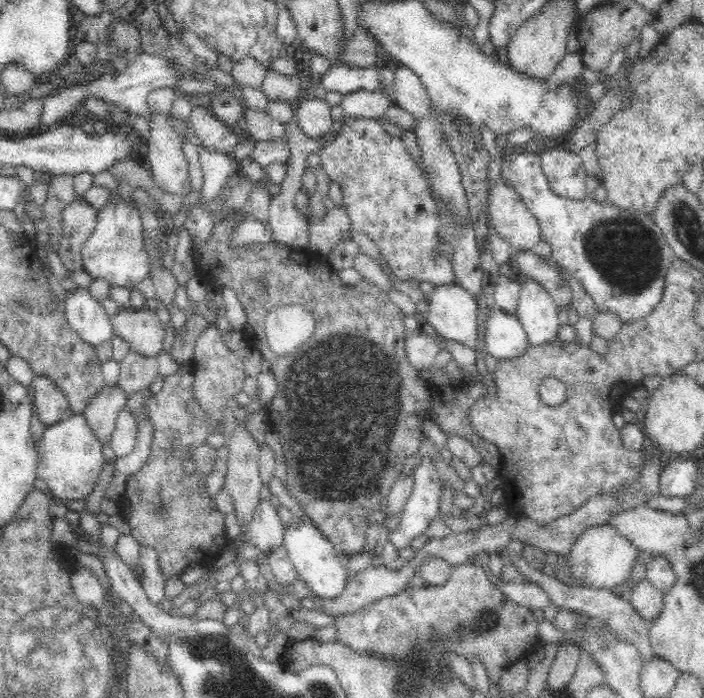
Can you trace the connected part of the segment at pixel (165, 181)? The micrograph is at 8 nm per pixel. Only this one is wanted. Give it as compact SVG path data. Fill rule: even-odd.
M151 112L150 136L146 145L144 164L152 173L154 182L160 192L186 196L191 190L190 179L188 178L188 162L184 156L183 141L178 133L170 125L171 115L162 115Z

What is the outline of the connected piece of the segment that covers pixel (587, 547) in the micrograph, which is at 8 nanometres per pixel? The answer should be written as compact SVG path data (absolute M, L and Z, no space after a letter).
M605 523L602 526L592 528L578 537L566 555L572 573L570 585L578 588L611 591L614 586L622 584L629 578L637 552L638 550L632 545L632 541L615 530L614 526Z

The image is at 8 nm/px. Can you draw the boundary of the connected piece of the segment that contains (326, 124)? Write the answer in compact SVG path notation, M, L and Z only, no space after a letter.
M305 96L294 107L297 124L312 139L322 138L329 130L332 119L332 108L325 100L319 100L314 96Z

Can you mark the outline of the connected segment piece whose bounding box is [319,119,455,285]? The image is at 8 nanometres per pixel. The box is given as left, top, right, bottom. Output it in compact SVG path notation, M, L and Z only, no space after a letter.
M350 119L340 128L340 134L336 134L336 138L320 150L319 155L329 180L341 186L343 206L348 213L351 228L366 234L366 238L376 244L398 280L417 280L433 285L454 283L452 263L439 246L441 220L438 207L432 199L426 178L400 137L390 135L376 119Z

